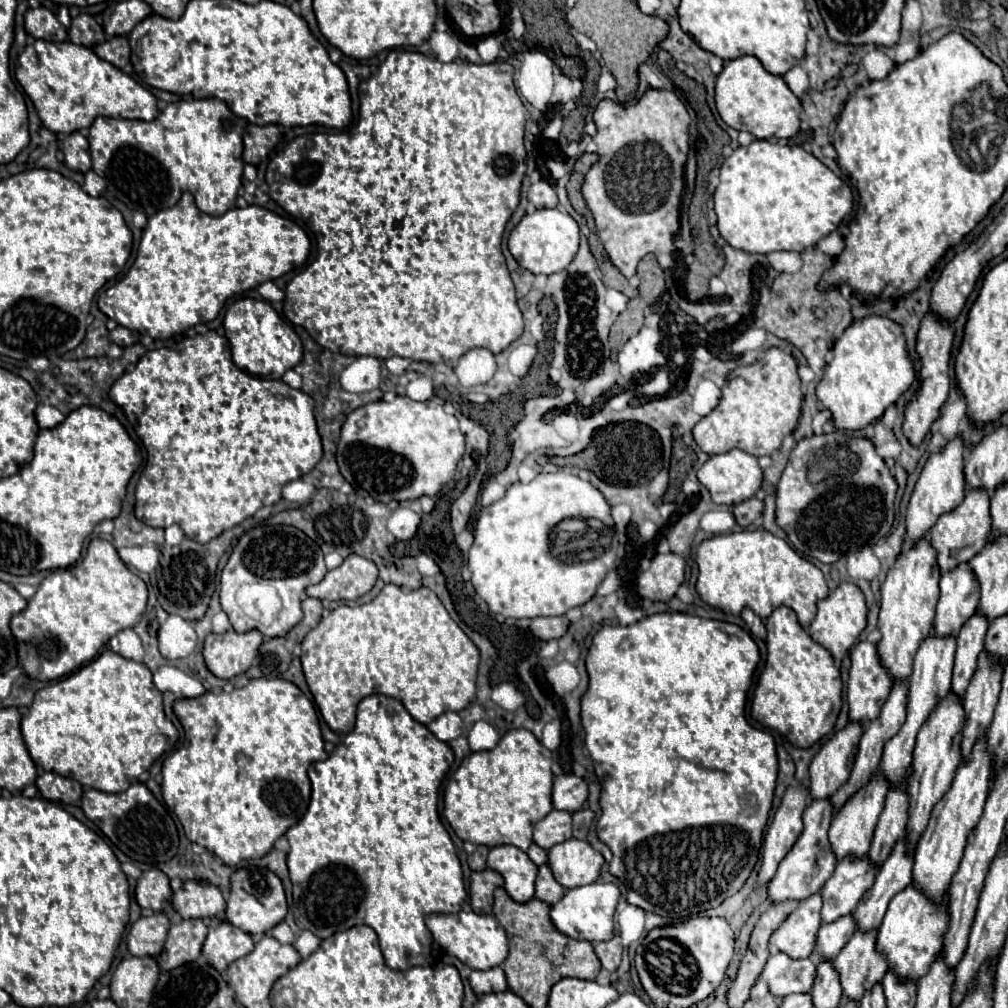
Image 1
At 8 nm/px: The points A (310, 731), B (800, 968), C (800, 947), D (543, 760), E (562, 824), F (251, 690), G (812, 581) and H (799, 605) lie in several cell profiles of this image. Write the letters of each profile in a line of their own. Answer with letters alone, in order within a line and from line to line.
A F
B
C
D
E
G H

